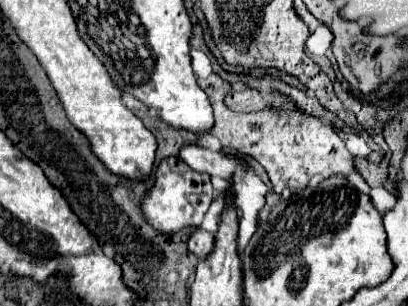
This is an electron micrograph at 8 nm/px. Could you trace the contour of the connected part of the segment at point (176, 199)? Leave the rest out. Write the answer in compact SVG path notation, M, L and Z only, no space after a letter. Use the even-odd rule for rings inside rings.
M165 157L161 159L153 179L155 181L151 189L147 189L145 197L139 203L139 211L145 217L145 221L163 235L173 235L185 227L199 227L205 211L211 205L211 195L213 195L209 175L193 171L179 157Z

